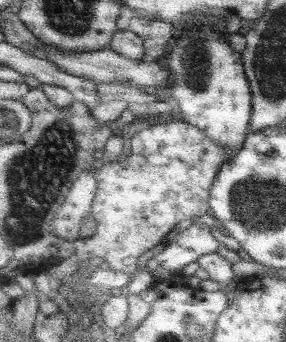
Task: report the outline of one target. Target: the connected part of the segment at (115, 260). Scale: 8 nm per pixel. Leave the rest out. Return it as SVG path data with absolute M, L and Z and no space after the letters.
M182 119L140 131L130 143L130 157L104 163L96 173L100 189L92 215L98 221L98 231L90 239L76 241L76 259L102 257L110 269L136 275L140 259L160 247L180 221L210 213L212 187L230 153L204 129Z

